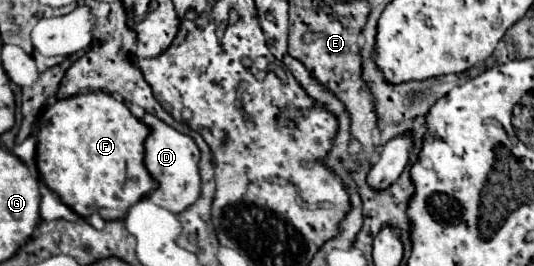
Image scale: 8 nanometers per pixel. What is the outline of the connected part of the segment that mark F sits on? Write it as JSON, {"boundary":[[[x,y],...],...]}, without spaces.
{"boundary":[[[87,92],[63,100],[53,100],[41,112],[39,124],[41,128],[37,132],[37,168],[41,180],[75,214],[85,218],[97,212],[103,220],[121,220],[133,204],[137,204],[157,186],[143,166],[143,142],[149,134],[149,128],[141,120],[133,118],[125,102],[115,100],[107,92]]]}

